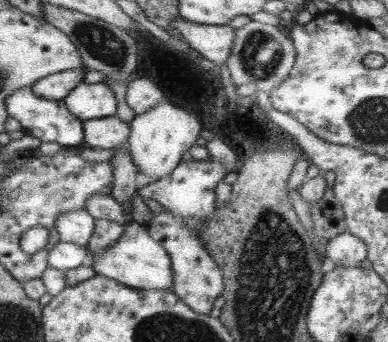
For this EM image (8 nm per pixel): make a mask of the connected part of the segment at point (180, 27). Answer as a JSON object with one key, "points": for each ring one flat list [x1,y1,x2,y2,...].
{"points":[[179,16,173,27,200,56,219,66,226,64,235,42,235,29,229,25,195,24]]}

